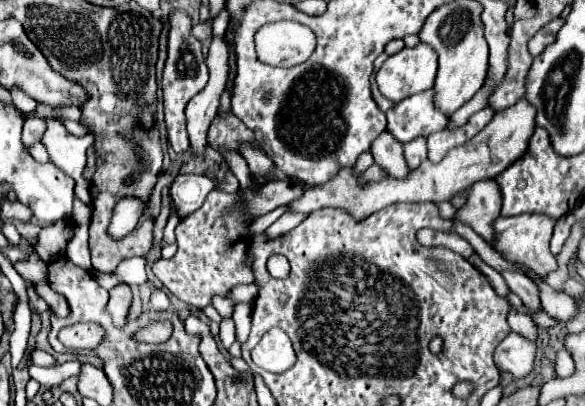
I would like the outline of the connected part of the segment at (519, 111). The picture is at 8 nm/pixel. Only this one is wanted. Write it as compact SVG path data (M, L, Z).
M520 100L510 108L504 108L494 114L492 122L472 140L468 140L464 146L458 146L456 150L450 150L450 154L438 162L424 162L412 174L404 180L388 178L384 182L372 182L370 186L360 186L360 182L352 176L352 168L342 170L332 182L314 186L302 194L302 198L288 204L288 212L298 214L310 214L312 210L318 210L318 206L346 206L354 218L364 218L366 214L374 214L376 210L382 210L390 202L438 202L438 200L450 200L452 194L458 194L460 190L466 192L472 182L478 182L480 178L496 178L502 168L508 168L514 158L524 154L528 148L528 140L536 128L536 108L528 100Z

